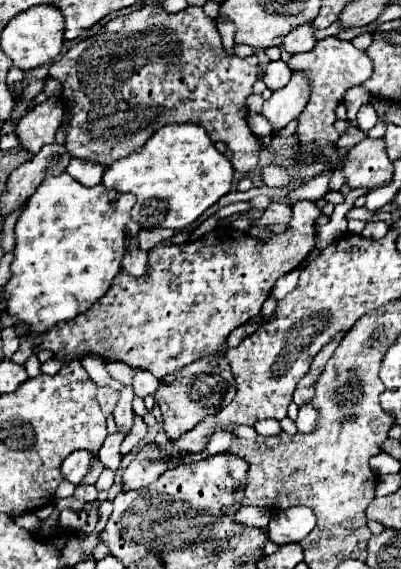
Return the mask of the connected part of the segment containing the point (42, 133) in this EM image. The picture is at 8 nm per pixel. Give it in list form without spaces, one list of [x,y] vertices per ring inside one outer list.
[[[48,98],[36,104],[28,114],[24,114],[16,124],[16,136],[20,146],[36,154],[42,146],[52,144],[54,136],[64,118],[64,104],[60,98]]]

